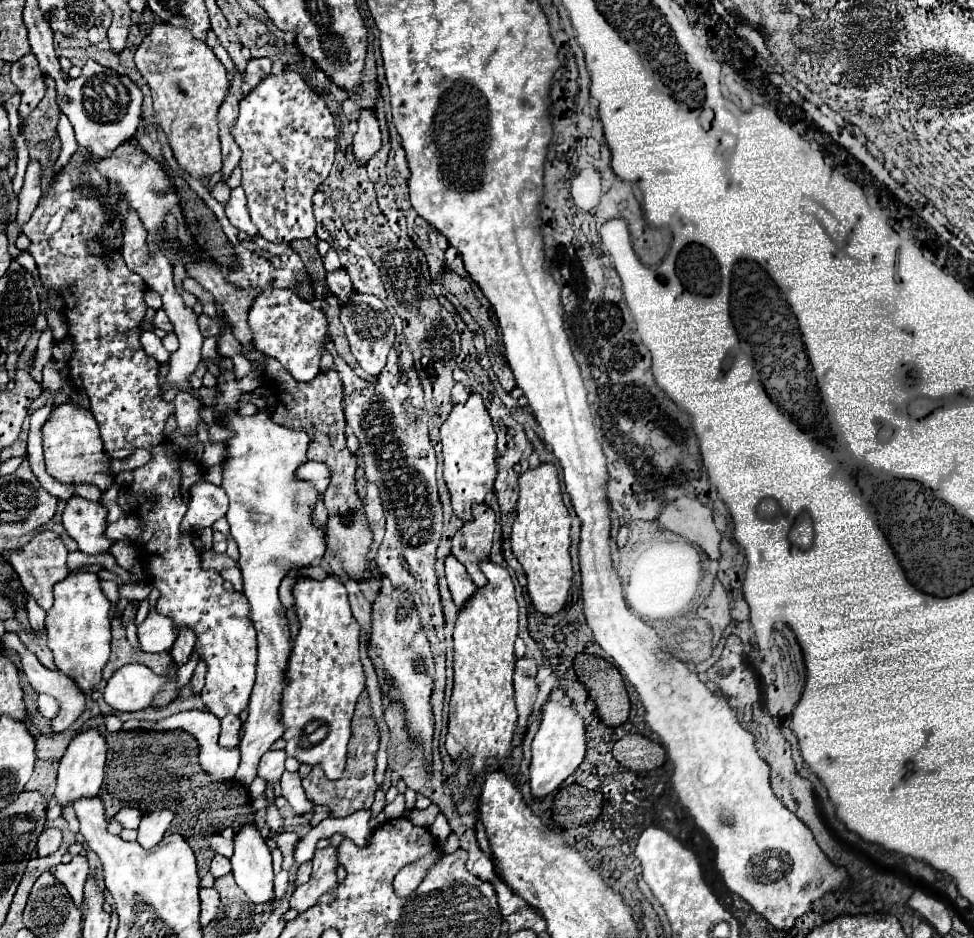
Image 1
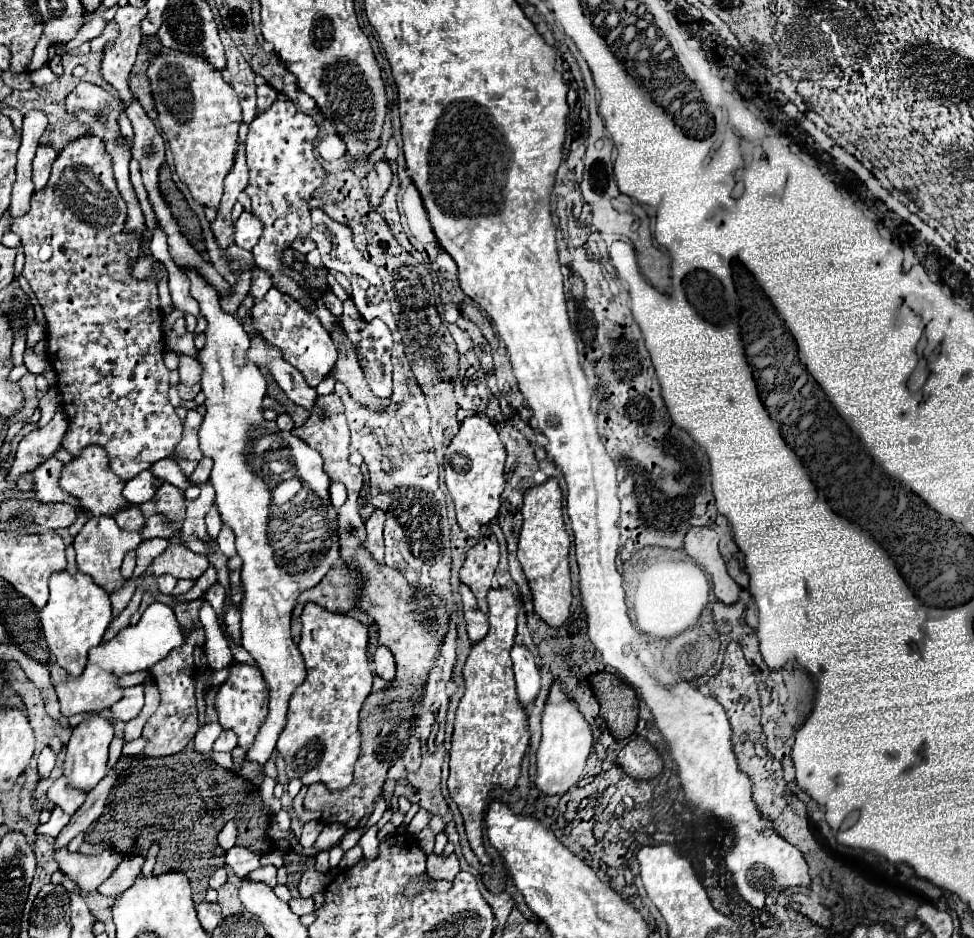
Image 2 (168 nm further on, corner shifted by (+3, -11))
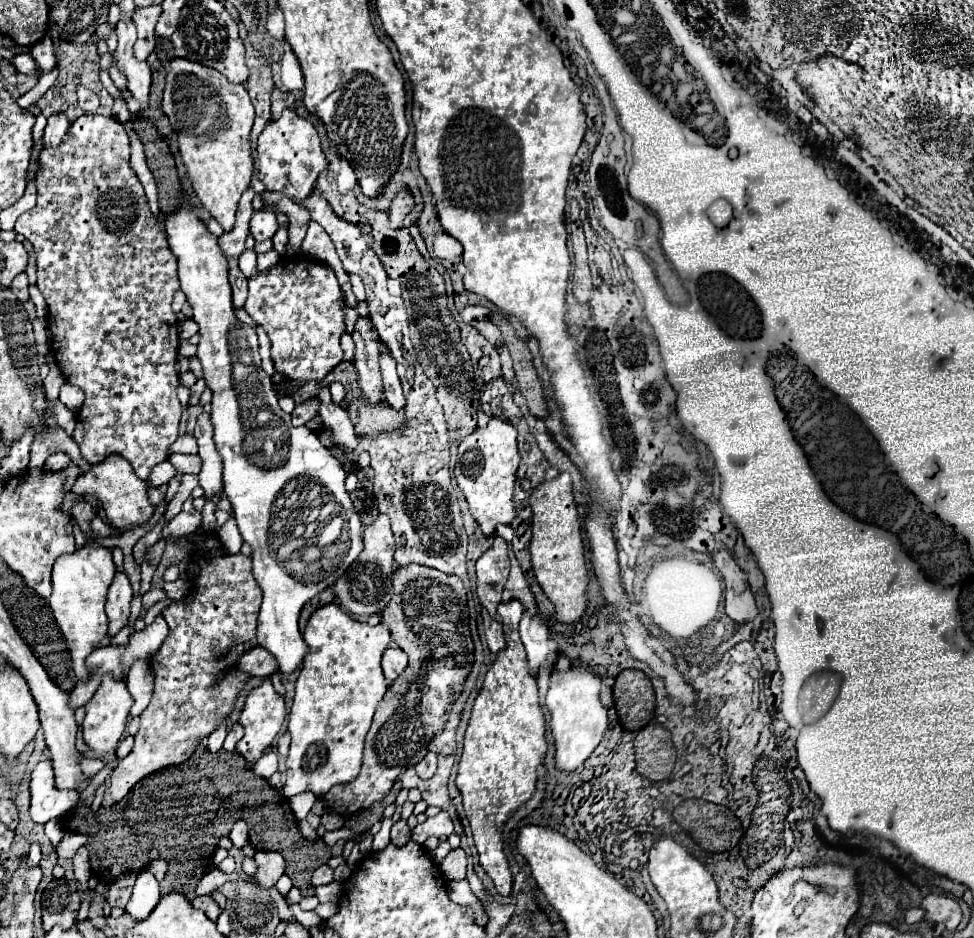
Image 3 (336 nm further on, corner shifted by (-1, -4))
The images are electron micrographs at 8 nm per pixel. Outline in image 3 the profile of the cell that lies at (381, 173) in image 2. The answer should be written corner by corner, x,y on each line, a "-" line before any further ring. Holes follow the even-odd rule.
399,190
397,196
395,196
393,202
391,202
391,208
389,208
389,222
403,226
401,222
403,222
405,214
407,214
411,208
413,208
413,198
409,196
407,190

